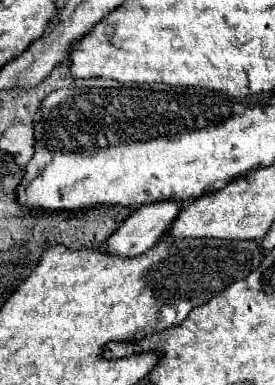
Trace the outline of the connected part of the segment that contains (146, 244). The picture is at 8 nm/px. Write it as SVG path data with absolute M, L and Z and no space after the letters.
M158 202L154 206L136 208L102 246L108 256L138 256L162 240L180 212L178 202Z

